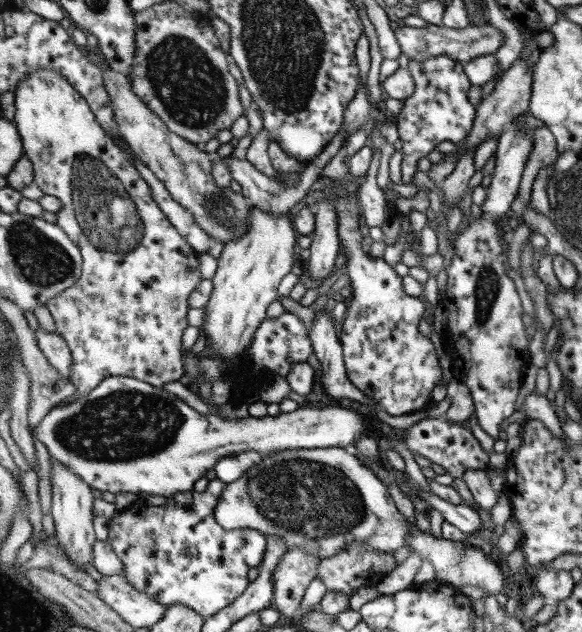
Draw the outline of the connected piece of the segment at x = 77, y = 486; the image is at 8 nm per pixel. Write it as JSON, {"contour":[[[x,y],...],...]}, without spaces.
{"contour":[[[51,458],[52,471],[52,516],[54,526],[56,528],[56,537],[59,547],[65,550],[65,554],[75,565],[84,572],[96,574],[95,572],[95,556],[94,547],[97,544],[96,528],[94,528],[94,498],[95,493],[90,485],[84,483],[78,474],[70,471],[65,464],[59,462],[55,458]]]}

